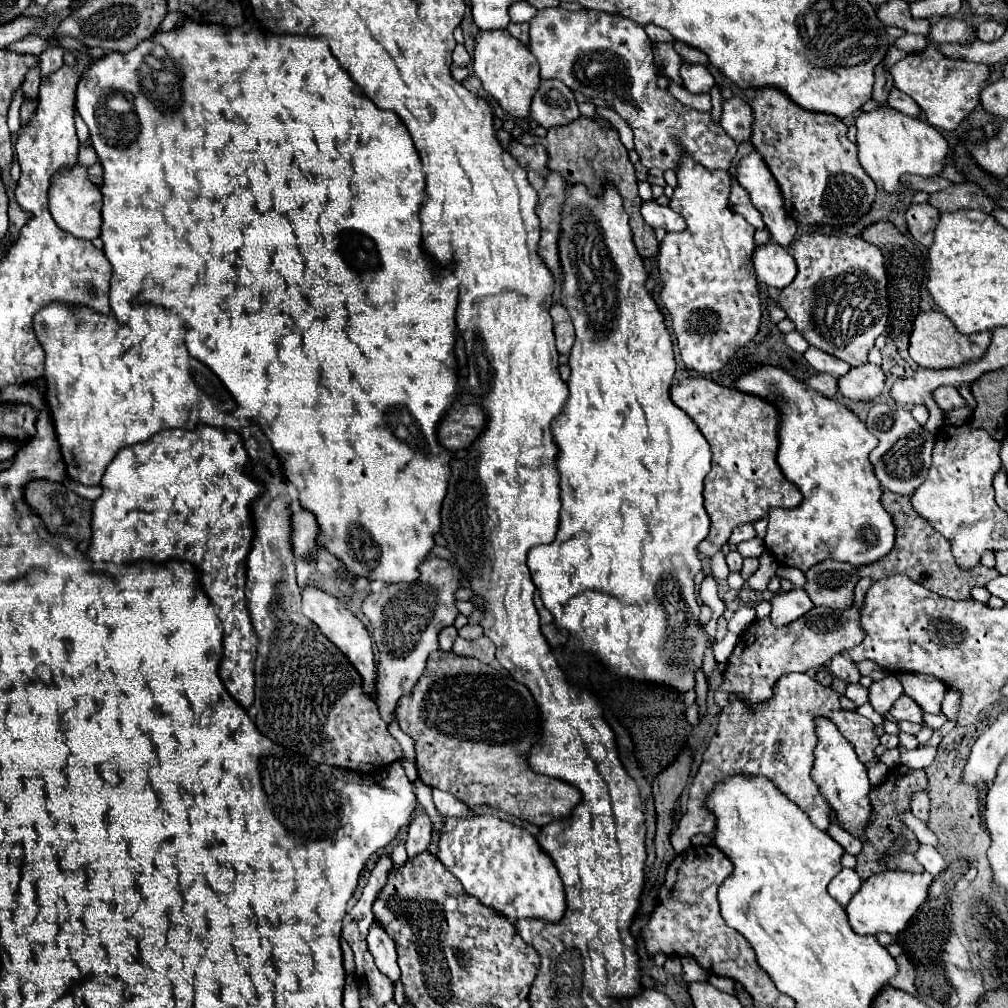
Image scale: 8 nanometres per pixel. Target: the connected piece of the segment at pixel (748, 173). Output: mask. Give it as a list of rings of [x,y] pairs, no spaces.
[[[751,152],[749,156],[743,156],[739,160],[739,166],[737,166],[737,180],[739,184],[751,194],[751,202],[753,206],[761,212],[763,216],[763,222],[765,222],[765,228],[771,232],[771,238],[781,244],[783,248],[787,248],[791,242],[793,242],[793,236],[797,232],[797,222],[793,218],[787,216],[785,208],[783,208],[783,196],[779,192],[779,186],[777,182],[773,180],[767,164],[763,162],[763,158],[759,156],[759,152]]]

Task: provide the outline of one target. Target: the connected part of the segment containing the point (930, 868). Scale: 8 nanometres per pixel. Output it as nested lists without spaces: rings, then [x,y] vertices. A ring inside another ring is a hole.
[[[921,844],[921,848],[915,852],[915,858],[923,864],[925,872],[937,876],[943,868],[945,868],[945,862],[943,862],[943,856],[937,852],[937,848],[933,846],[925,846]]]

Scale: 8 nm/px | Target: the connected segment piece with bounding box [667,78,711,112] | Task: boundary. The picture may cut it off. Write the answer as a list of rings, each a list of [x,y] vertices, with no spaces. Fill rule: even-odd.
[[[669,78],[669,88],[667,88],[683,106],[689,106],[689,108],[695,108],[699,112],[709,112],[711,110],[711,98],[709,94],[691,94],[689,90],[685,90],[683,86],[675,84],[671,78]]]

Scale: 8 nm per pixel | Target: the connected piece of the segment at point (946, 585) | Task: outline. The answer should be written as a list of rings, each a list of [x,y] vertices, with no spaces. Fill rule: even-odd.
[[[883,490],[881,504],[893,518],[895,546],[881,560],[877,560],[873,564],[867,564],[867,566],[859,566],[857,568],[859,576],[879,580],[879,578],[887,578],[887,576],[893,576],[893,574],[907,574],[913,582],[921,584],[929,592],[935,592],[937,596],[943,596],[943,598],[949,598],[949,600],[967,600],[971,588],[985,586],[989,580],[999,576],[999,572],[995,568],[989,570],[989,568],[985,568],[981,564],[971,568],[971,570],[961,570],[955,564],[955,558],[951,554],[949,542],[939,532],[935,532],[923,518],[919,518],[915,514],[915,510],[911,508],[909,496],[899,496],[899,494]]]

